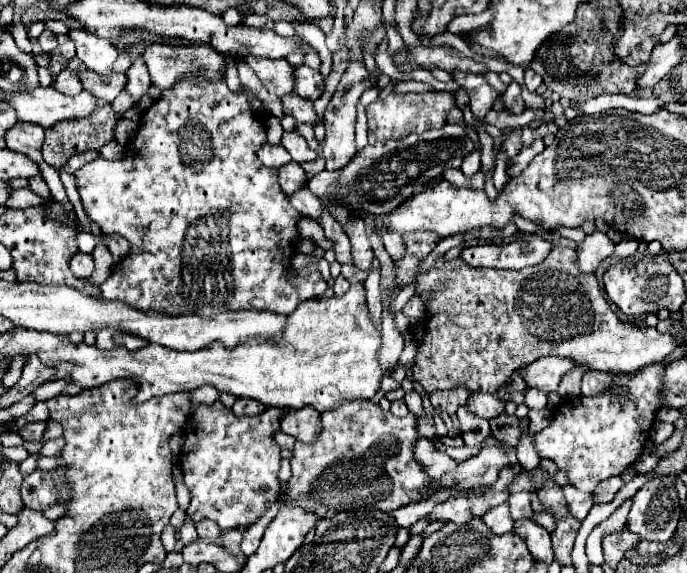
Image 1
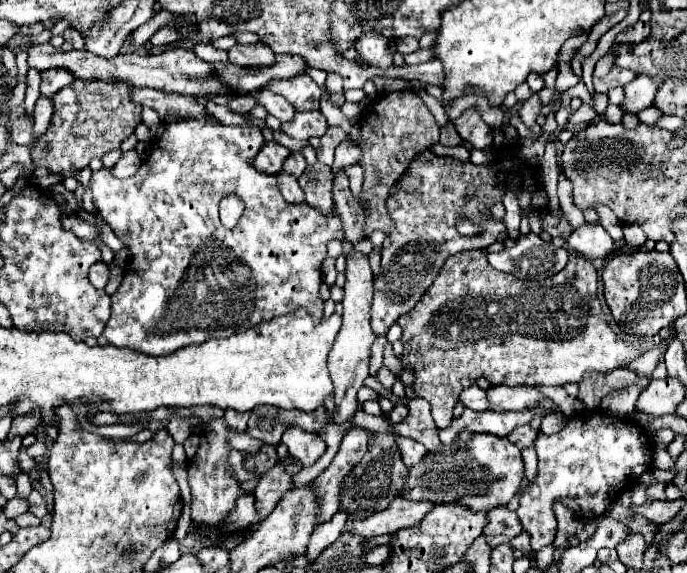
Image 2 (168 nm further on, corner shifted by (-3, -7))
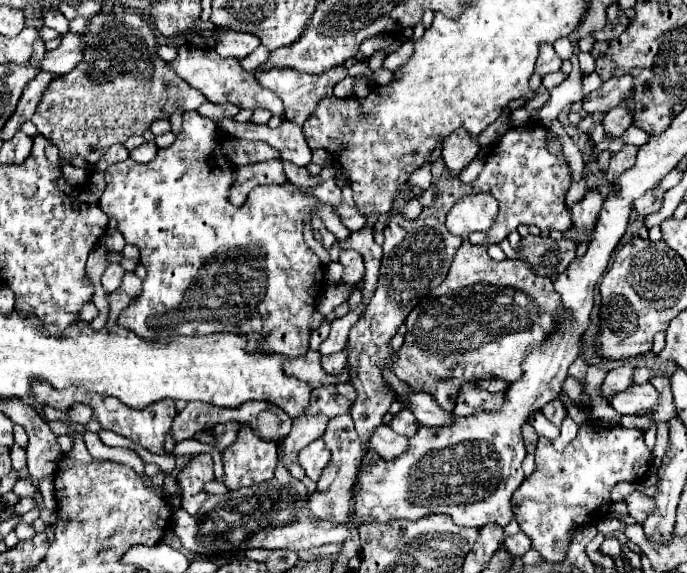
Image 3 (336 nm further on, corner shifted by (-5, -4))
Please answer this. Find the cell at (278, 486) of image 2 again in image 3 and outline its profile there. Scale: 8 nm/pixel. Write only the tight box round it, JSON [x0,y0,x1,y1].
[284,416,328,466]

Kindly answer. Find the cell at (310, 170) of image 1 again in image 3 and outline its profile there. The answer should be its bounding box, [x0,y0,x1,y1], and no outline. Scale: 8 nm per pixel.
[282,162,320,186]

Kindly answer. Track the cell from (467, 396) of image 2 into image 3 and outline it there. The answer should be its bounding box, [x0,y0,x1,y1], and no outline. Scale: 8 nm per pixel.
[478,380,508,392]

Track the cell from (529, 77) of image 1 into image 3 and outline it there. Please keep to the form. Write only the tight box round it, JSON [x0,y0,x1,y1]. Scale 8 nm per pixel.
[534,44,562,76]

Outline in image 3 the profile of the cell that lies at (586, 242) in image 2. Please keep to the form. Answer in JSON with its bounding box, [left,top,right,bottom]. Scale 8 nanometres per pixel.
[572,188,604,234]

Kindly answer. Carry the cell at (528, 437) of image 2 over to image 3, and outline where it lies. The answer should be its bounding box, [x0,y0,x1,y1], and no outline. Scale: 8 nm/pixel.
[522,424,538,452]

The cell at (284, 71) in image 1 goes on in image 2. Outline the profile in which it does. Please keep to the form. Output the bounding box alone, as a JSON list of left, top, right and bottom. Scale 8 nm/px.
[228,43,276,67]

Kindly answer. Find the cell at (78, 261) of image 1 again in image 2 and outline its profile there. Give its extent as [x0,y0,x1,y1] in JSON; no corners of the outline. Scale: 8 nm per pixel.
[88,261,108,289]

